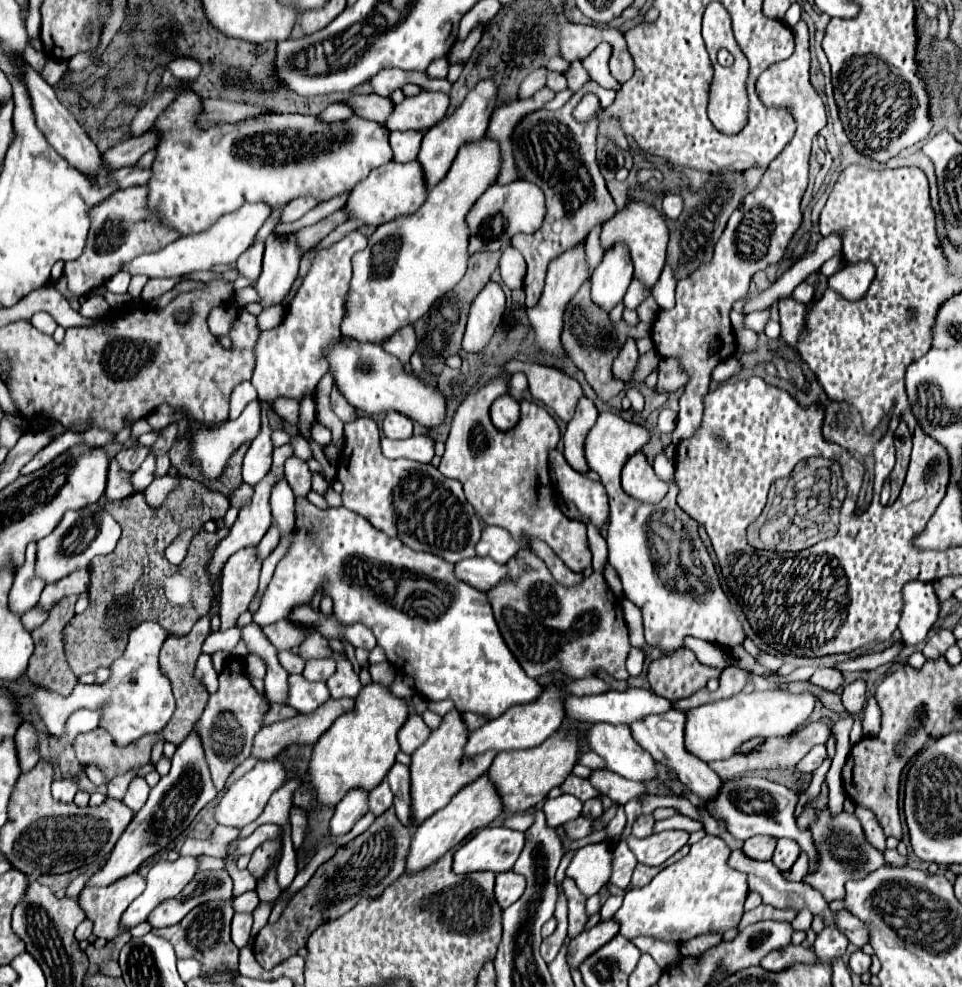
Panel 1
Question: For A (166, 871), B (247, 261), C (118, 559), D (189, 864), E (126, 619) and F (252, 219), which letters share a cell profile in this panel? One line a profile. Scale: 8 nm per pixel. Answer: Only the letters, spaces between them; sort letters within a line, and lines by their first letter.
A D
B
C E
F

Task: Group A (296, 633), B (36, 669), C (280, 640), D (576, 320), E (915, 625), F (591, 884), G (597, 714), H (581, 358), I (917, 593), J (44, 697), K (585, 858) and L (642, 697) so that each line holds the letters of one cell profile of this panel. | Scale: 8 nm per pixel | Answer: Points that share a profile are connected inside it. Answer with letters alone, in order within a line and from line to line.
A C
B
D H
E I
F K
G L
J

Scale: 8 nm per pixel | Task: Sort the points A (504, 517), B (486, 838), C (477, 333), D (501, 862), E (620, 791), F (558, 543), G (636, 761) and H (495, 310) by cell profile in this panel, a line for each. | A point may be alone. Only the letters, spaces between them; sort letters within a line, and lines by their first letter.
A F
B D
C H
E
G

